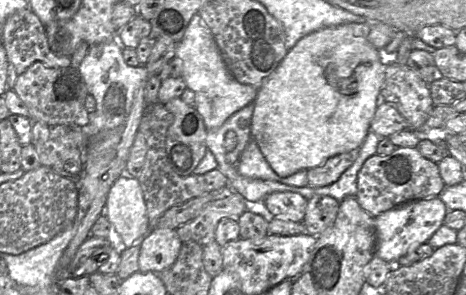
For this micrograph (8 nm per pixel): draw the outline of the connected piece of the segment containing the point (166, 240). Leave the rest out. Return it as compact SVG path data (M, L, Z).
M152 229L142 239L139 255L139 272L160 273L177 259L183 242L176 229Z

